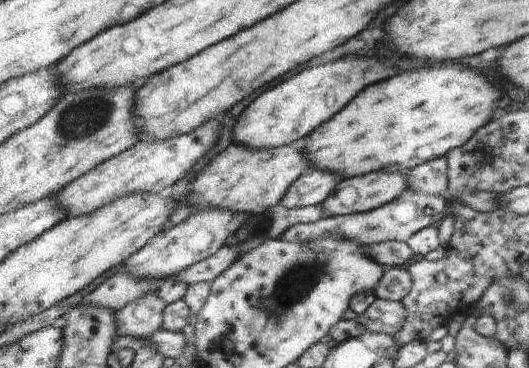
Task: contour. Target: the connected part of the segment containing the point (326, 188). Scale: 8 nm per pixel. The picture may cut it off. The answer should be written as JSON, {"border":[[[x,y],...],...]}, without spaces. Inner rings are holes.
{"border":[[[309,167],[289,186],[281,204],[288,208],[319,206],[333,191],[339,179],[334,173]]]}

